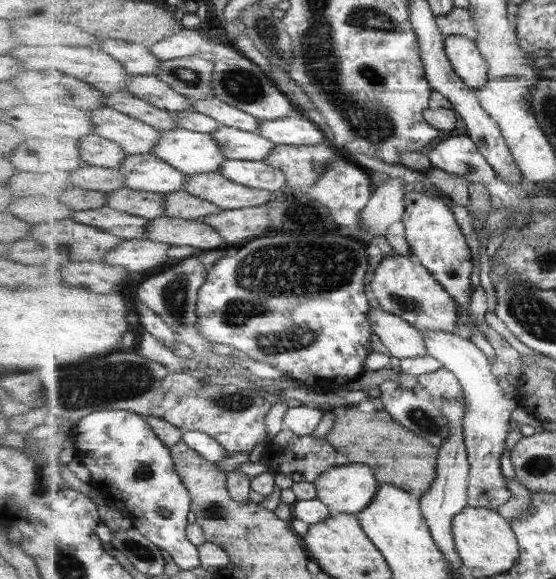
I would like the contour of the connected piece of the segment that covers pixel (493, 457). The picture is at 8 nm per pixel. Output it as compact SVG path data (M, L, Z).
M432 330L422 333L426 338L428 354L440 360L446 369L456 374L464 386L464 398L468 407L464 416L464 435L471 466L468 506L497 511L501 504L513 498L501 468L501 457L506 451L511 414L520 404L514 396L509 397L505 394L505 390L499 386L498 378L492 373L489 356L479 346L475 346L468 337L464 337L459 332Z

